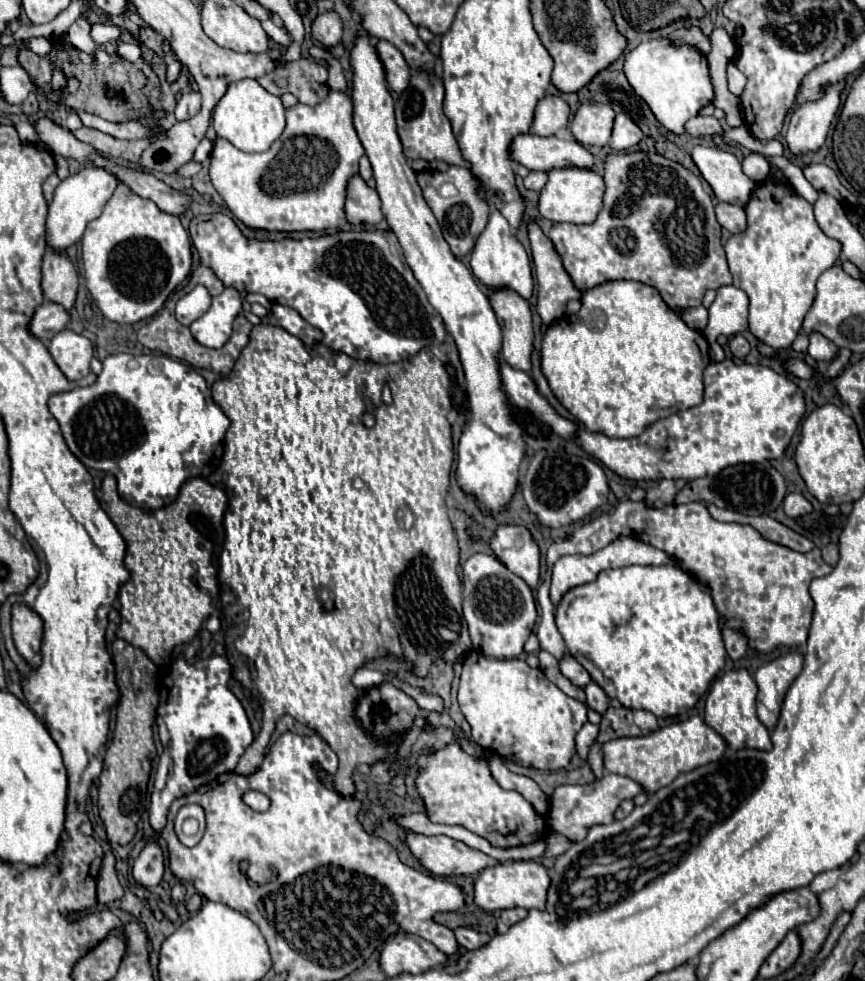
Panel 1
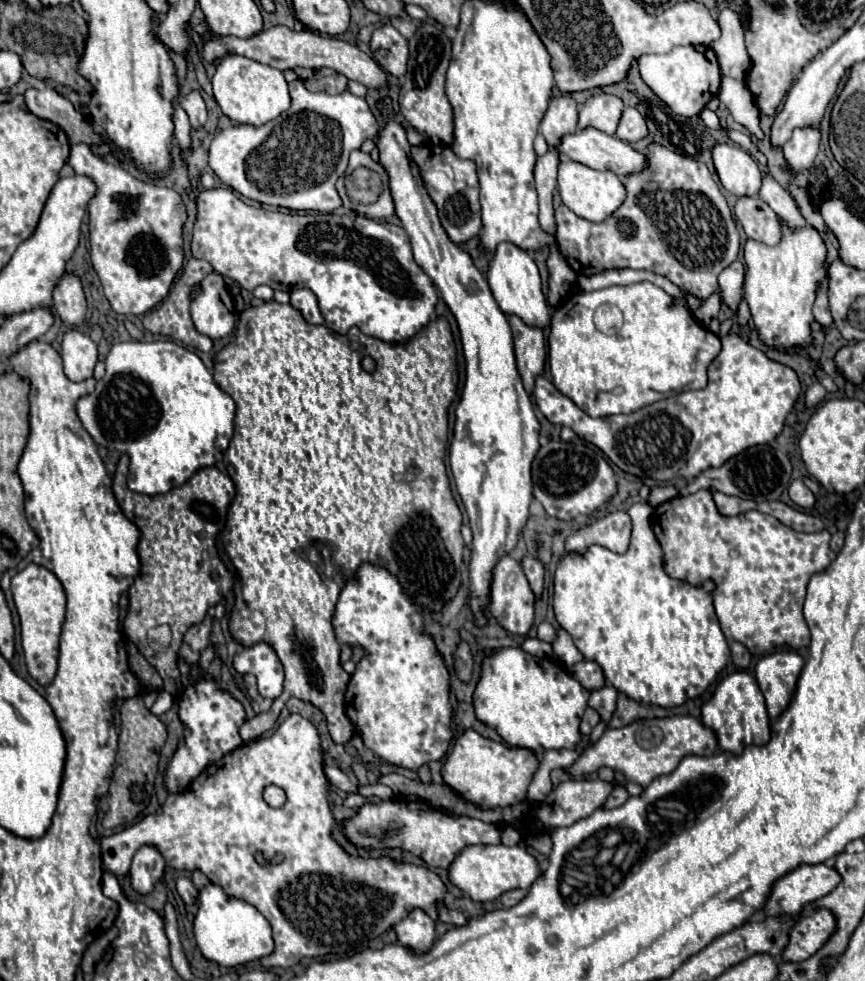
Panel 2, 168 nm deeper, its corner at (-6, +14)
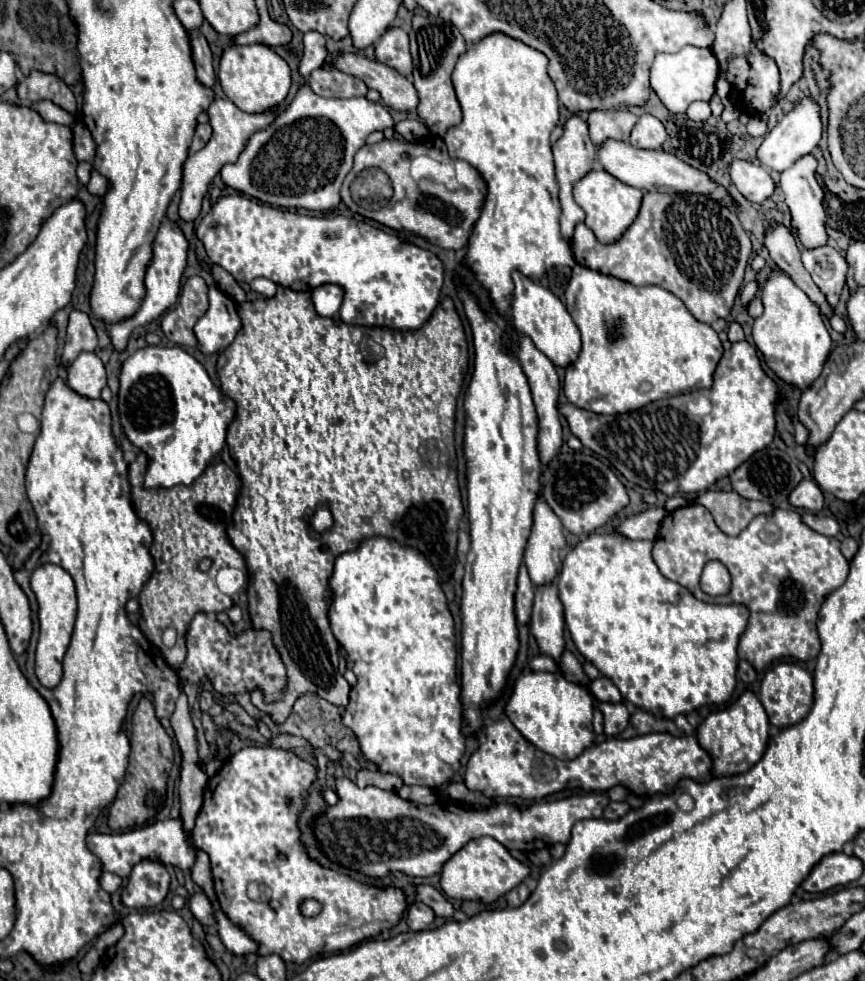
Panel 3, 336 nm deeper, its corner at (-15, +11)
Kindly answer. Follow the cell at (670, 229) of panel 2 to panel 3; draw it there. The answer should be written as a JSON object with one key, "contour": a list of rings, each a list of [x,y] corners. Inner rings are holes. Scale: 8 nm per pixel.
{"contour":[[[648,191],[644,193],[638,217],[618,241],[604,245],[592,229],[578,223],[570,245],[578,265],[632,285],[664,287],[682,299],[702,323],[730,315],[752,251],[750,237],[736,211],[724,203],[700,193],[666,195]]]}

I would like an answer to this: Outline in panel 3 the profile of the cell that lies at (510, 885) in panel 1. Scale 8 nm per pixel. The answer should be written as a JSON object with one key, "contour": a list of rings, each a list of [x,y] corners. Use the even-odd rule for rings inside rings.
{"contour":[[[480,837],[468,841],[442,869],[442,891],[450,899],[480,899],[482,903],[494,903],[498,897],[506,895],[514,887],[518,887],[528,875],[530,867],[516,857],[510,855],[510,851],[496,843],[492,837]]]}

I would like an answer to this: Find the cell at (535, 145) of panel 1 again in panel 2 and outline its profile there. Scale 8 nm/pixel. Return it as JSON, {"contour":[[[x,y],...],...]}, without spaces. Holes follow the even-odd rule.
{"contour":[[[585,128],[585,130],[577,130],[575,134],[569,134],[561,140],[559,144],[559,152],[561,156],[567,156],[575,162],[581,162],[589,168],[595,168],[595,170],[607,170],[607,172],[613,172],[617,174],[619,178],[625,178],[629,174],[639,174],[643,168],[649,166],[647,158],[643,156],[643,152],[635,150],[631,144],[619,140],[617,136],[609,136],[605,132],[599,132],[595,128]]]}

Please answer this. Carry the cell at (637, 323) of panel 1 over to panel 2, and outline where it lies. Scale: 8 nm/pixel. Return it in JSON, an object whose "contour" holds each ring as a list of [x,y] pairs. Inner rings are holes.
{"contour":[[[639,282],[631,286],[611,286],[593,292],[573,292],[565,298],[553,314],[549,332],[549,366],[555,388],[571,398],[589,416],[609,416],[635,412],[653,402],[649,390],[659,394],[673,394],[683,390],[699,390],[707,386],[707,366],[719,354],[719,338],[695,322],[693,314],[687,310],[683,298],[673,298],[665,290],[651,282]],[[601,304],[615,304],[621,308],[625,322],[615,336],[599,332],[593,324],[593,312]]]}

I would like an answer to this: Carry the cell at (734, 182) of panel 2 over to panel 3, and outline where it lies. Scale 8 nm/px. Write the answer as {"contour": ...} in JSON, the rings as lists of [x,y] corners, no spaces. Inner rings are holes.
{"contour":[[[742,159],[730,163],[730,177],[738,191],[752,203],[762,203],[774,193],[774,179],[762,165],[754,165]]]}

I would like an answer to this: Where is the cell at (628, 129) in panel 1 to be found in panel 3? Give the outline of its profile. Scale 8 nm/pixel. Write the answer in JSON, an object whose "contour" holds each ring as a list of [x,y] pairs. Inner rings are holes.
{"contour":[[[644,113],[638,117],[632,135],[630,135],[630,145],[640,147],[640,149],[662,149],[662,143],[666,141],[666,129],[650,113]]]}

